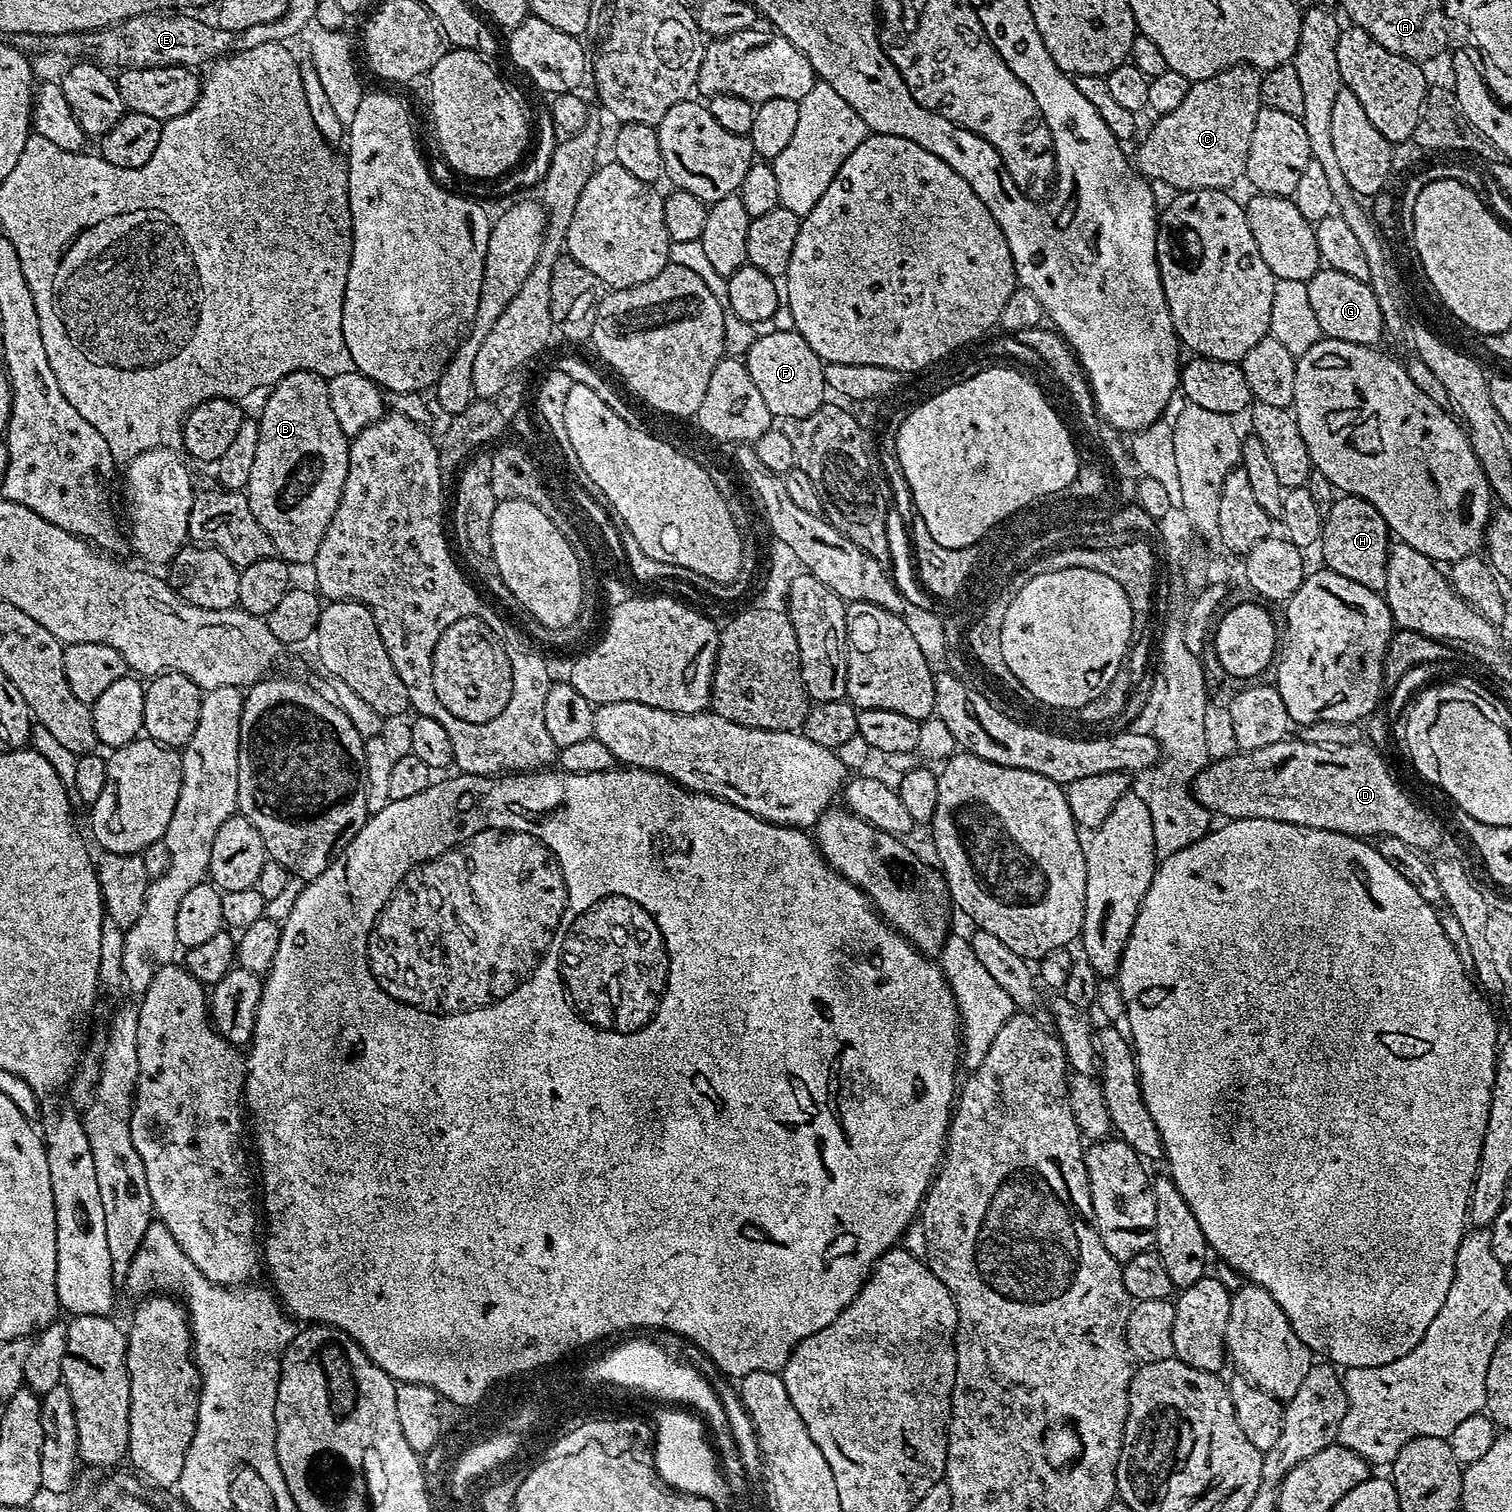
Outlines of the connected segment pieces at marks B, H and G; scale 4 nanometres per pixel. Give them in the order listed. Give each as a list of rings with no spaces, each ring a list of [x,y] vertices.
[[[291,372],[272,385],[267,396],[268,401],[258,415],[258,450],[254,453],[246,495],[254,518],[258,518],[258,526],[262,526],[270,538],[273,553],[292,566],[311,565],[318,554],[322,534],[326,534],[330,518],[334,518],[334,510],[338,510],[342,498],[350,438],[342,426],[338,426],[338,418],[334,418],[325,377],[313,372]]]
[[[1340,494],[1335,497],[1330,512],[1324,516],[1324,528],[1320,531],[1318,553],[1324,561],[1323,567],[1342,574],[1370,590],[1383,593],[1386,586],[1386,566],[1388,565],[1388,549],[1390,547],[1390,529],[1387,522],[1378,514],[1378,510],[1361,496]]]
[[[1321,266],[1306,283],[1321,337],[1369,346],[1379,345],[1379,340],[1385,339],[1382,312],[1368,281],[1350,278],[1350,274],[1342,274],[1342,270]]]

